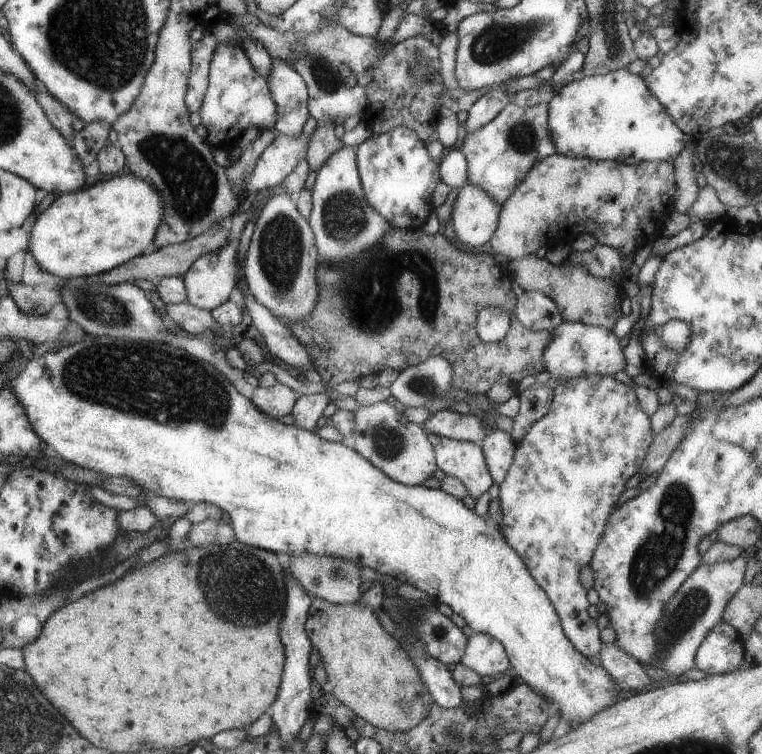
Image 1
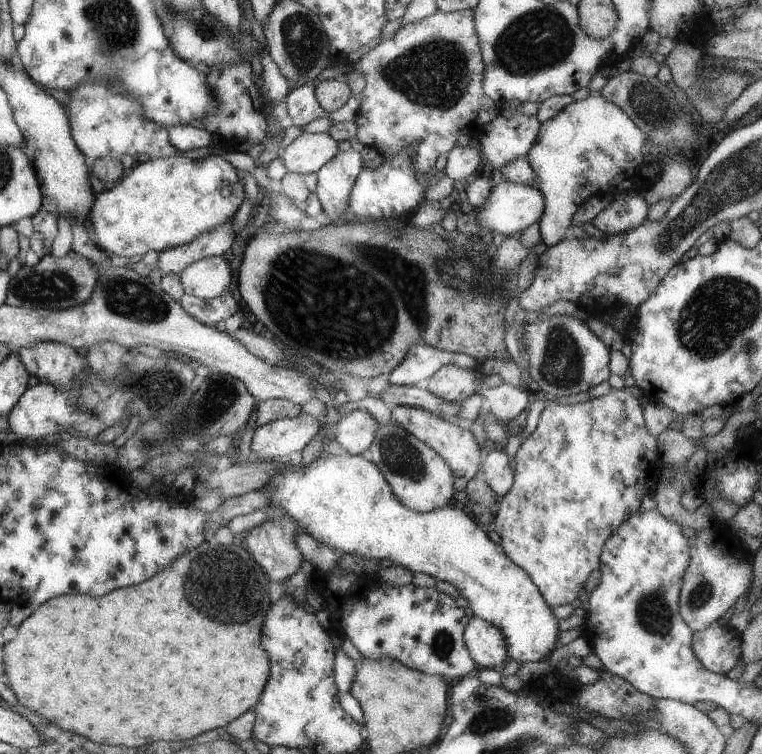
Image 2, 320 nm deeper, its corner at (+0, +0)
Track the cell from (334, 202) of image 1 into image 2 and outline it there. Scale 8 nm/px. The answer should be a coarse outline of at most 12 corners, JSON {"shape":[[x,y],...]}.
{"shape":[[353,149],[316,170],[315,194],[332,222],[347,211],[361,172]]}

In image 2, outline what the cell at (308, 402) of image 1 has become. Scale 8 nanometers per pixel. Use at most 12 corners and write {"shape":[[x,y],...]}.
{"shape":[[301,412],[264,425],[251,436],[251,455],[287,459],[321,428]]}

